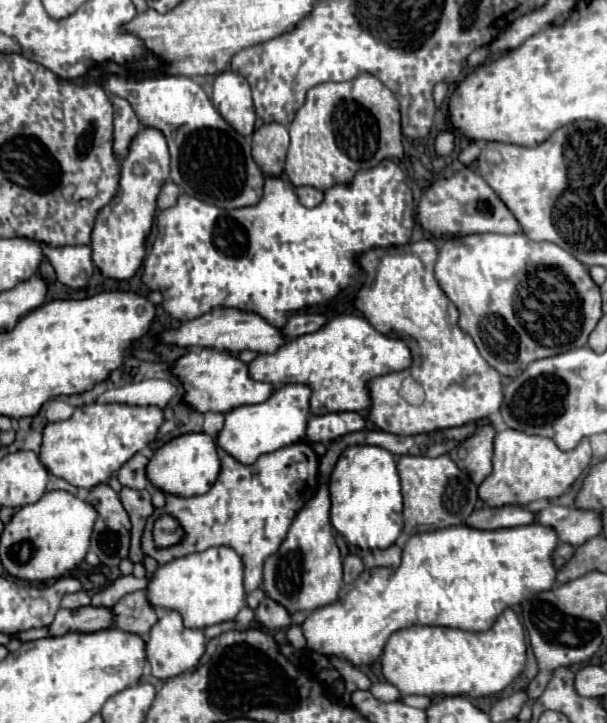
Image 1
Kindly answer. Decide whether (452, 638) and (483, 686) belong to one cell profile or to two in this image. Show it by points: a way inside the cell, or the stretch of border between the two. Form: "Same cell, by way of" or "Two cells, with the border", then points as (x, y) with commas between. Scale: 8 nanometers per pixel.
Same cell, by way of (467, 653)

